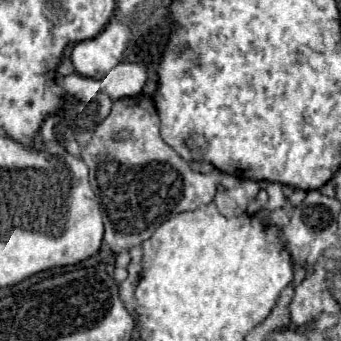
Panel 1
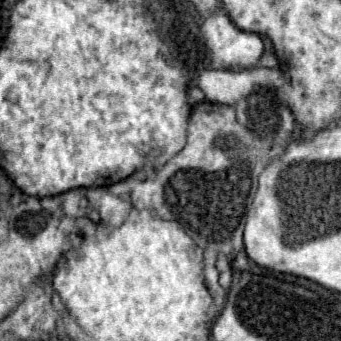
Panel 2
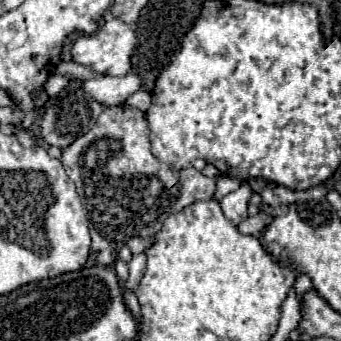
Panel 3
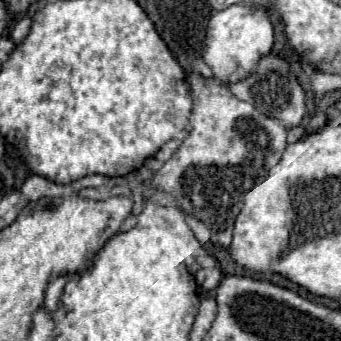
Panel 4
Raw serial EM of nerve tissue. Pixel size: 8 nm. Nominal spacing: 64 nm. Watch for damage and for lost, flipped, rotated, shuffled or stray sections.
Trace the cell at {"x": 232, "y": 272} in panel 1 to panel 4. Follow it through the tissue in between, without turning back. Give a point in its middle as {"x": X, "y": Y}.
{"x": 121, "y": 330}

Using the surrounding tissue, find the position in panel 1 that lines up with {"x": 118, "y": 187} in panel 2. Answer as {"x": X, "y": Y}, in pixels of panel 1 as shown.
{"x": 228, "y": 179}

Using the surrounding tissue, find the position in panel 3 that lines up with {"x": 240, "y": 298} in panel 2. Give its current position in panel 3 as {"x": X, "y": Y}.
{"x": 106, "y": 292}

